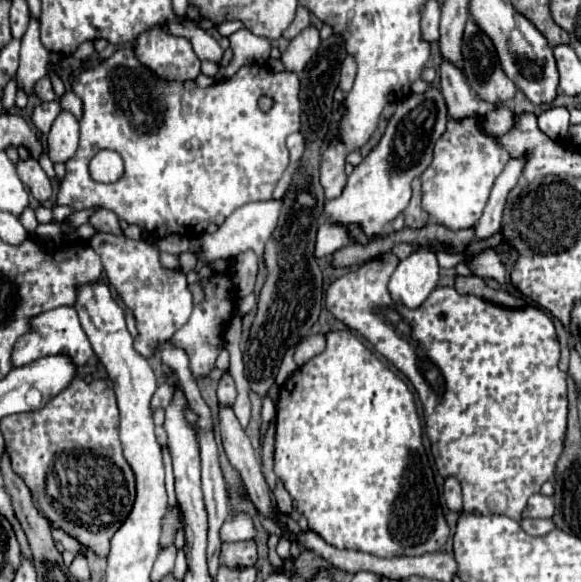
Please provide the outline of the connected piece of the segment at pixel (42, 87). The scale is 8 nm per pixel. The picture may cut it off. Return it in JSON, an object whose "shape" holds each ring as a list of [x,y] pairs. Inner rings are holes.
{"shape":[[[42,77],[42,79],[34,85],[34,95],[36,95],[40,101],[52,101],[52,99],[54,99],[54,91],[52,91],[52,85],[50,85],[50,79],[48,79],[48,77]]]}

